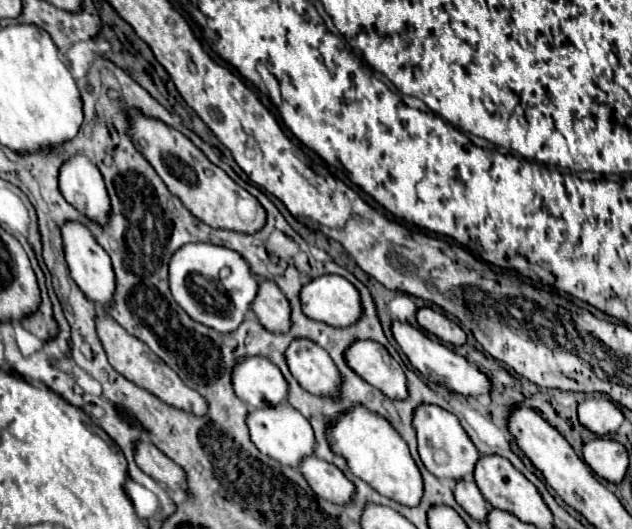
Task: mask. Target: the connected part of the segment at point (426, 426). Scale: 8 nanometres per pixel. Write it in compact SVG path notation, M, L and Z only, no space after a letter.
M419 404L413 412L413 428L417 432L419 442L419 456L425 464L425 468L437 476L437 478L449 478L449 480L461 480L473 474L475 460L479 458L477 448L465 434L461 422L451 412L443 410L435 404Z

